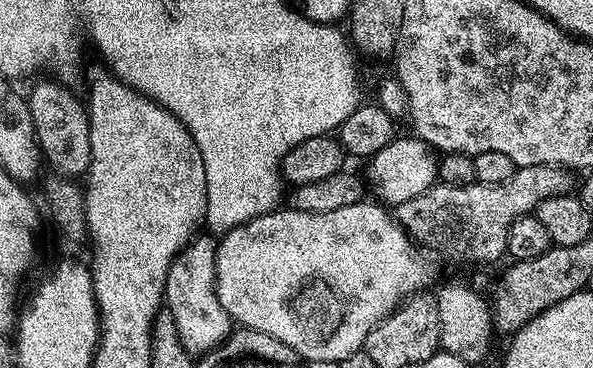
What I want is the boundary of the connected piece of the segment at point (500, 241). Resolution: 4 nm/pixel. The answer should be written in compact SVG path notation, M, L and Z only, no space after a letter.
M540 164L538 166L515 167L512 178L505 182L495 184L474 183L472 186L448 186L435 183L424 194L416 194L416 198L408 198L408 202L400 202L396 205L396 219L402 228L411 236L411 239L419 245L427 244L454 260L468 260L480 264L494 264L498 259L506 256L506 235L508 226L516 222L516 218L528 216L535 208L544 202L544 198L556 198L568 196L575 191L576 180L572 177L571 169L564 168L560 164Z

